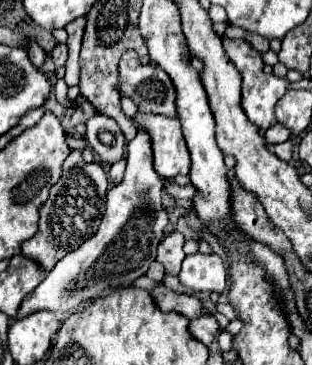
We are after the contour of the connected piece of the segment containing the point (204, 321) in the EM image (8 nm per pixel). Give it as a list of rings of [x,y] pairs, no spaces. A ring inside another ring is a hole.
[[[200,315],[200,317],[196,317],[196,319],[190,321],[188,331],[190,331],[190,335],[192,335],[194,339],[198,339],[200,343],[210,345],[210,343],[214,341],[216,333],[220,331],[220,327],[218,327],[218,323],[216,323],[216,319],[214,319],[212,315]]]

